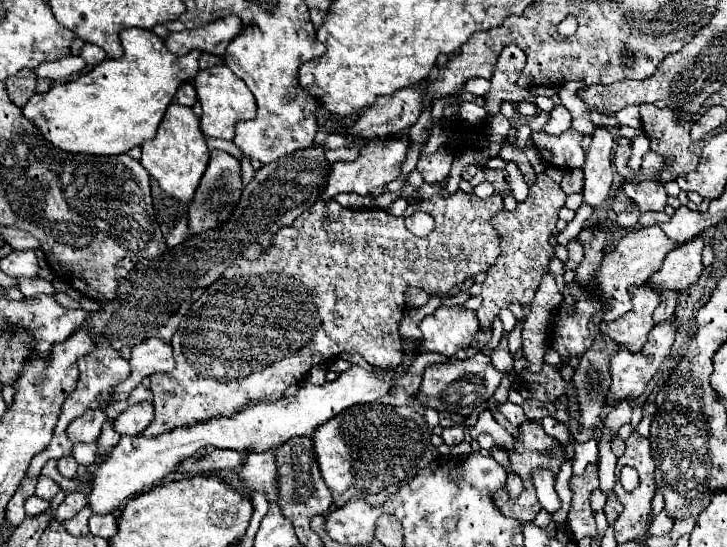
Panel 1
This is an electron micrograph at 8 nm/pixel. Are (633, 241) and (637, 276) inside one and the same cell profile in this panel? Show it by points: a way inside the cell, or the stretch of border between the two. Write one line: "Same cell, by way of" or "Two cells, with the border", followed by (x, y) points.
Same cell, by way of (643, 273)

